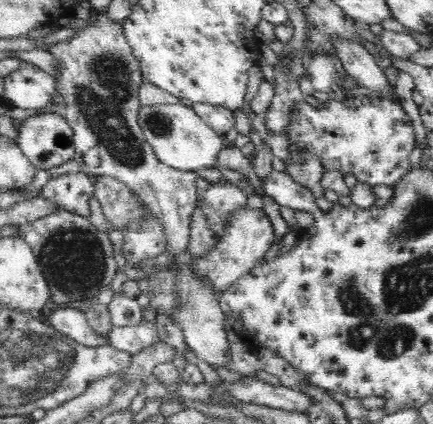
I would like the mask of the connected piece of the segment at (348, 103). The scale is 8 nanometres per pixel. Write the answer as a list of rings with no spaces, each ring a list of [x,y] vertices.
[[[303,95],[301,99],[303,109],[291,113],[291,123],[286,133],[290,142],[305,141],[317,153],[326,169],[338,169],[344,173],[352,173],[357,181],[366,181],[372,185],[388,185],[394,189],[395,185],[411,171],[410,153],[416,147],[415,132],[408,114],[391,100],[380,96],[372,100],[370,96],[350,96],[349,98],[332,96],[325,102],[314,101],[312,96]]]

